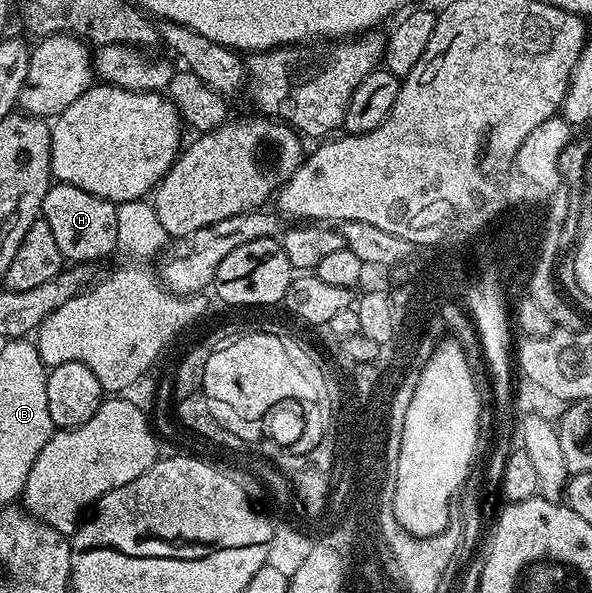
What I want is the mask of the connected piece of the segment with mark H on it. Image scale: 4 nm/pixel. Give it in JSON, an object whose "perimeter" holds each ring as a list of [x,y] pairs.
{"perimeter":[[[56,182],[50,186],[49,192],[45,194],[41,215],[52,230],[52,236],[56,239],[56,246],[60,249],[63,259],[74,264],[90,264],[92,260],[98,260],[110,254],[113,255],[117,251],[116,207],[115,203],[108,201],[106,198],[84,192],[83,189],[76,188],[75,185]]]}

